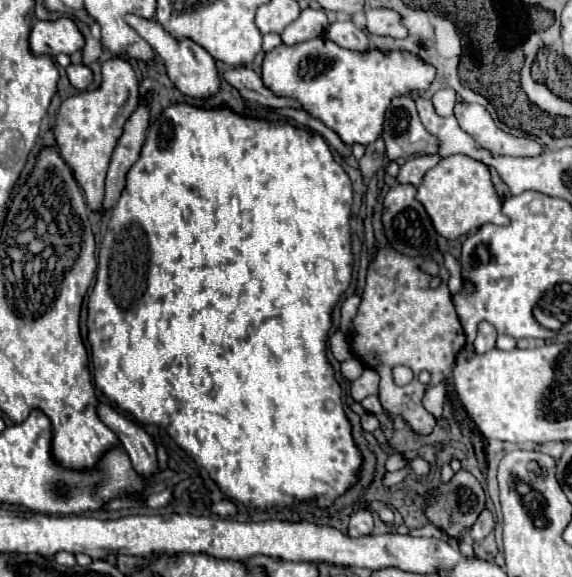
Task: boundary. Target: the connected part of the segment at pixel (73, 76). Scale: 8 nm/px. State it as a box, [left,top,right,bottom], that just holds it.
[67,64,93,90]

